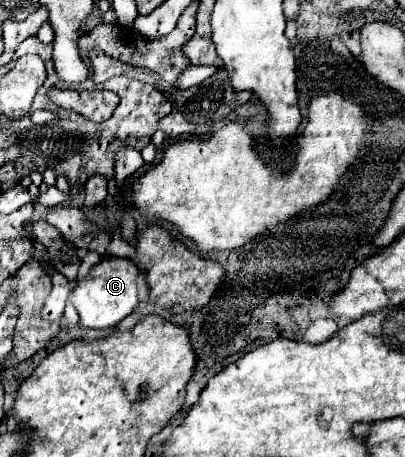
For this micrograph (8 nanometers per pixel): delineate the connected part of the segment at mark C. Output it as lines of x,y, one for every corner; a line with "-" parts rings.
102,258
100,264
92,266
86,278
82,278
72,290
72,302
78,310
80,324
94,330
112,330
134,312
138,304
138,276
140,270
128,258

